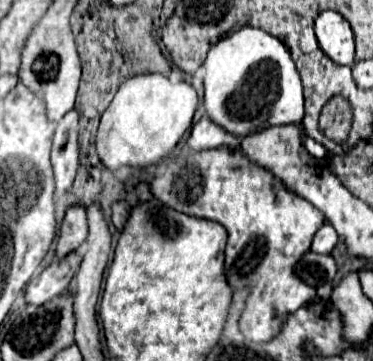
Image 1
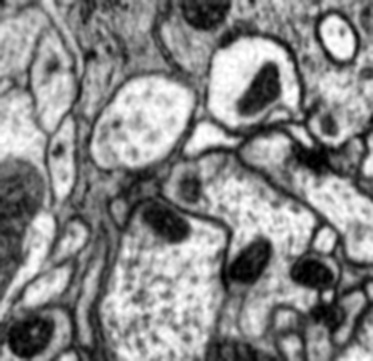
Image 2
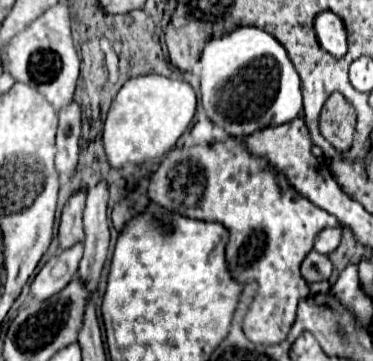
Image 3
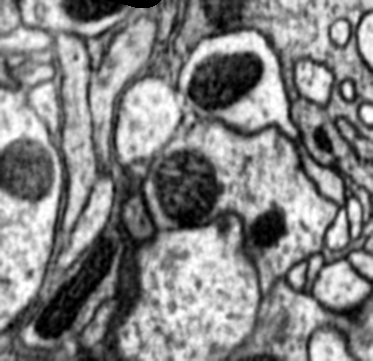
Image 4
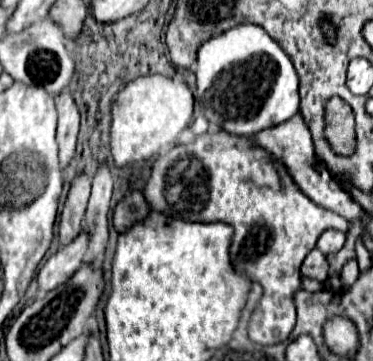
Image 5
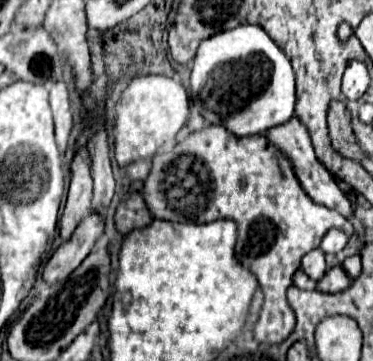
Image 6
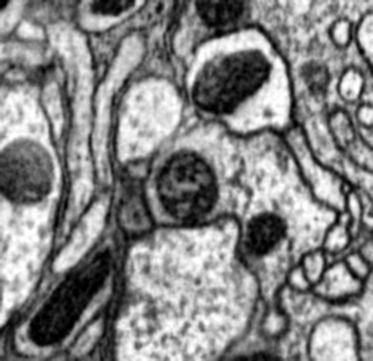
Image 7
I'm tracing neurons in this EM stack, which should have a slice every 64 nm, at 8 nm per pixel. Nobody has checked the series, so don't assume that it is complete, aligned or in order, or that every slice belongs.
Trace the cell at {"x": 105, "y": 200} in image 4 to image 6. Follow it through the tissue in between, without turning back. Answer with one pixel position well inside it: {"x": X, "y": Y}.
{"x": 64, "y": 262}

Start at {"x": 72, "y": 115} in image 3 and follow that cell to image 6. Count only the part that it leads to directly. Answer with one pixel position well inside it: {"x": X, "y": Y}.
{"x": 59, "y": 94}

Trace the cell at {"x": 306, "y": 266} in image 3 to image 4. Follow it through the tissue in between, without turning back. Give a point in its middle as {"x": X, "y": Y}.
{"x": 316, "y": 262}

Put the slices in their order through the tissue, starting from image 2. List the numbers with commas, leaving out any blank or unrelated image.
2, 1, 3, 5, 6, 7, 4

